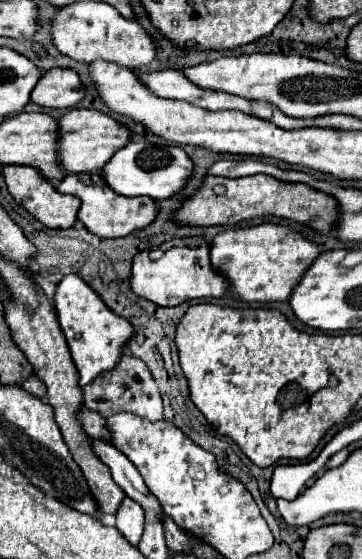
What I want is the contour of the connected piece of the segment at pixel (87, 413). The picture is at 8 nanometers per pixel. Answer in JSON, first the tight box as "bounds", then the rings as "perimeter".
{"bounds":[77,406,109,440],"perimeter":[[[81,406],[79,414],[77,414],[77,420],[79,424],[83,426],[83,430],[93,436],[93,438],[103,438],[103,440],[109,440],[109,430],[105,428],[105,418],[101,418],[101,414]]]}

